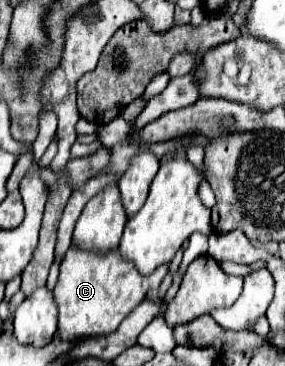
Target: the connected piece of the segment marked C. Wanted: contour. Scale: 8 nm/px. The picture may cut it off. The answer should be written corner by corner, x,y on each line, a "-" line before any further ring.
70,247
64,261
60,263
60,275
54,287
54,299
58,305
58,337
62,341
76,341
80,337
98,337
112,333
122,323
122,319
128,317
146,299
146,293
150,289
160,287
166,269
168,267
164,265
164,271
156,271
152,277
144,277
136,273
136,267
132,263
120,261
120,257
116,257
116,251
106,253
104,257
92,257
92,253
76,253
76,249

